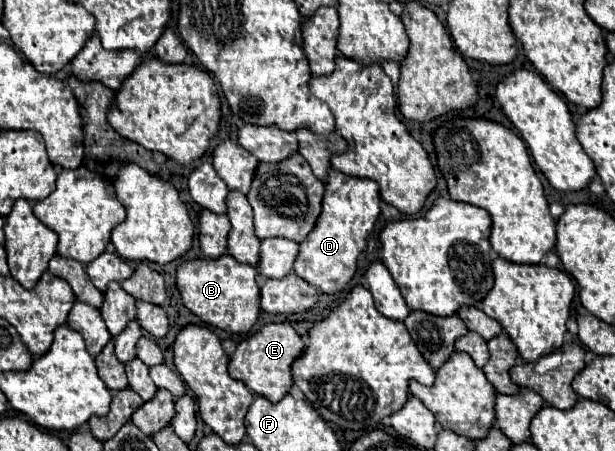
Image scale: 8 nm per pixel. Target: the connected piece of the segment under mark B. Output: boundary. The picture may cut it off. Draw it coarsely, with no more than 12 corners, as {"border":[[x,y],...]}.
{"border":[[233,256],[177,268],[183,304],[229,334],[259,318],[253,266]]}

